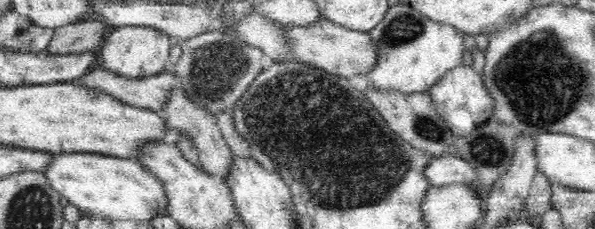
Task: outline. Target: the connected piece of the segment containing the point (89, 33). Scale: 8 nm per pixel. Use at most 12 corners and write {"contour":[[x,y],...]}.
{"contour":[[95,16],[55,31],[46,53],[64,55],[99,46],[104,21]]}

